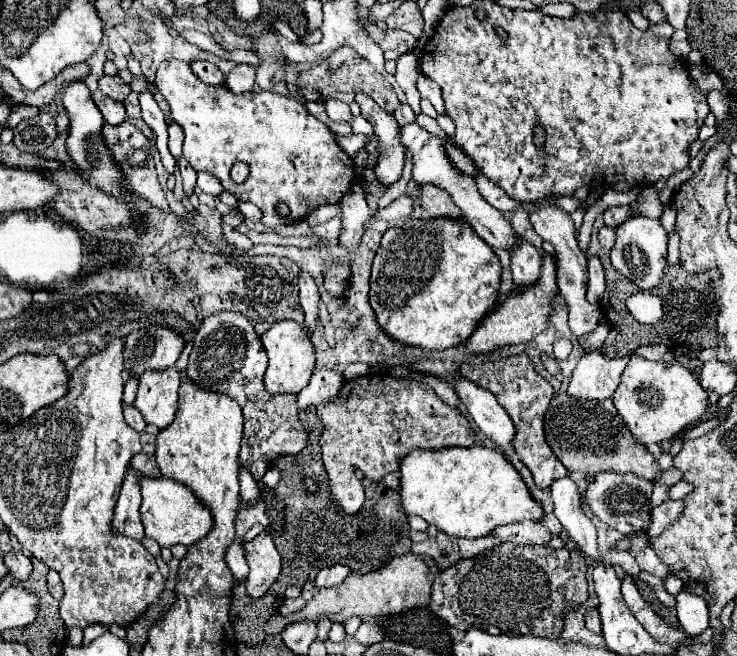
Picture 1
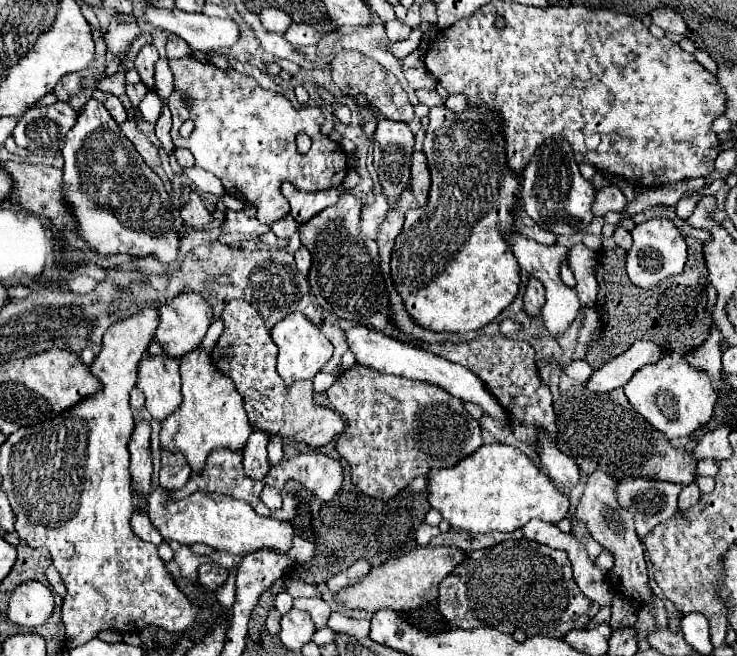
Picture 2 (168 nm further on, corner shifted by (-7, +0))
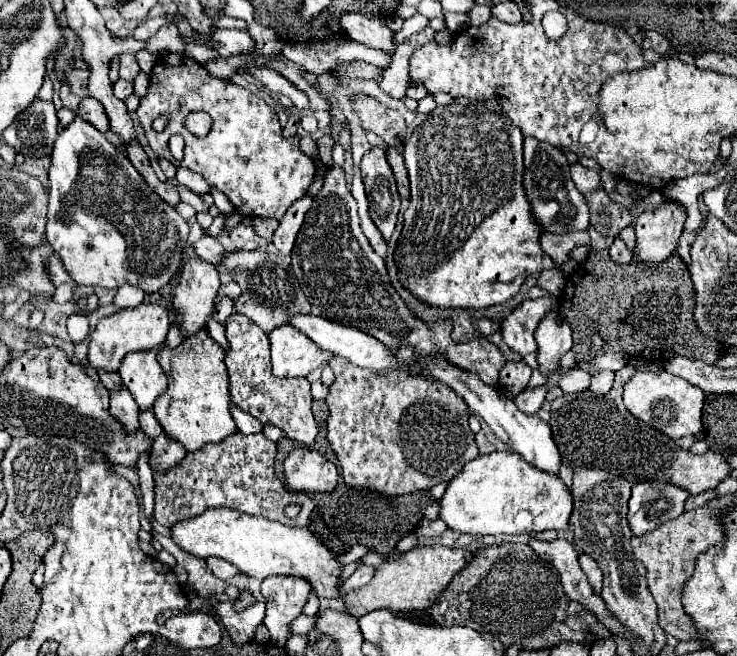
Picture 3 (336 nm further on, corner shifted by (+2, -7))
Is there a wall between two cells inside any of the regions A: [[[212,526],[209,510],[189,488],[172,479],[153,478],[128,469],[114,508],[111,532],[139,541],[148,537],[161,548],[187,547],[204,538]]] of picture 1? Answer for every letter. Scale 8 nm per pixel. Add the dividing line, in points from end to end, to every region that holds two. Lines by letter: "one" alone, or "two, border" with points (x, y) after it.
A: two, border (142, 474), (138, 479), (140, 492), (138, 510), (146, 536)

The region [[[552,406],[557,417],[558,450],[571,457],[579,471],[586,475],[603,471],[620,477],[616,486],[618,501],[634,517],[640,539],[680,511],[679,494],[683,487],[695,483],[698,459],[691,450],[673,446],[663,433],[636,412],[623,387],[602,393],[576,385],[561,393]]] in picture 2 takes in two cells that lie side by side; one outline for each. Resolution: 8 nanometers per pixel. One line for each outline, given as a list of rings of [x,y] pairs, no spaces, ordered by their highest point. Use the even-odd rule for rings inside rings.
[[[576,385],[565,394],[561,393],[559,400],[552,403],[554,414],[557,417],[558,434],[556,444],[558,450],[571,457],[577,464],[579,471],[591,475],[595,471],[607,472],[620,479],[647,478],[674,482],[685,487],[695,483],[697,476],[698,459],[691,450],[676,448],[663,433],[645,420],[629,403],[629,399],[623,391],[623,387],[616,388],[612,392],[590,392],[584,385]]]
[[[647,478],[620,479],[616,486],[618,501],[634,517],[636,534],[644,539],[655,526],[678,513],[683,486]]]

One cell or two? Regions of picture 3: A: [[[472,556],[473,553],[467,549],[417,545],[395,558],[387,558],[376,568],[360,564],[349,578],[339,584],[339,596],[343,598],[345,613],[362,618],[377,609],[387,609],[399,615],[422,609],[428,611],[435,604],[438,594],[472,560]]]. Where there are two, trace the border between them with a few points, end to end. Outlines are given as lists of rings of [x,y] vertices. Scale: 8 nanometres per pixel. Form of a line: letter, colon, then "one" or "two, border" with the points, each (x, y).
A: two, border (375, 568), (373, 577), (365, 585), (351, 590), (343, 598)

